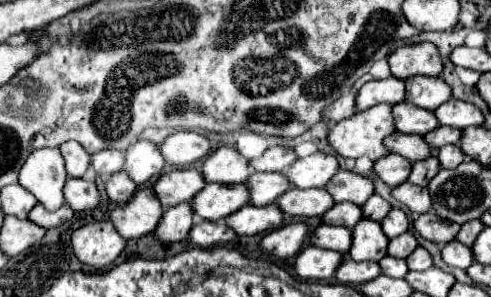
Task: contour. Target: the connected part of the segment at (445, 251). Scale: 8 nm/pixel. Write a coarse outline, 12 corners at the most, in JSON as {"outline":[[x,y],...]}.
{"outline":[[451,240],[441,248],[447,266],[467,270],[473,262],[471,248]]}

